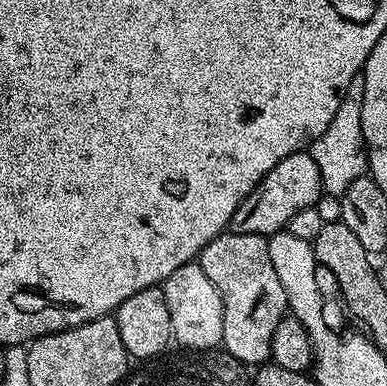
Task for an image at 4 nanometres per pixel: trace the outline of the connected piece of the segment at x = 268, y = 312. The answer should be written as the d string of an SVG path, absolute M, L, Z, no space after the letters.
M227 230L202 250L196 262L208 273L224 305L224 333L221 346L245 365L261 365L270 359L272 333L287 314L284 288L276 278L272 257L268 257L267 236Z

